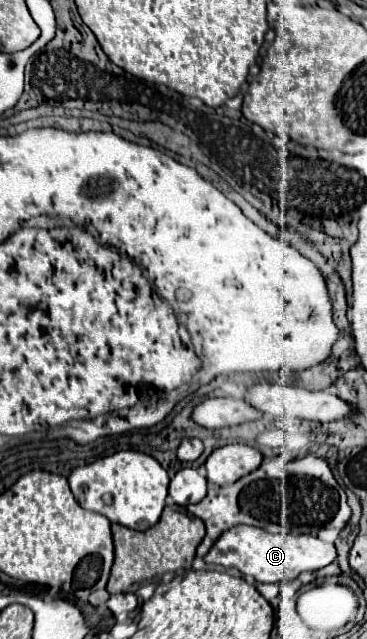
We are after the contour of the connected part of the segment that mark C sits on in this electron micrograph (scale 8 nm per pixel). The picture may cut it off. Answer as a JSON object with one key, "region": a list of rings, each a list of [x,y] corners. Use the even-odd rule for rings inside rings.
{"region":[[[237,525],[227,529],[209,553],[203,557],[205,563],[221,567],[237,567],[243,575],[251,575],[257,583],[283,583],[293,581],[303,571],[317,571],[335,561],[335,545],[321,541],[313,535],[283,535],[269,533],[251,525]]]}

